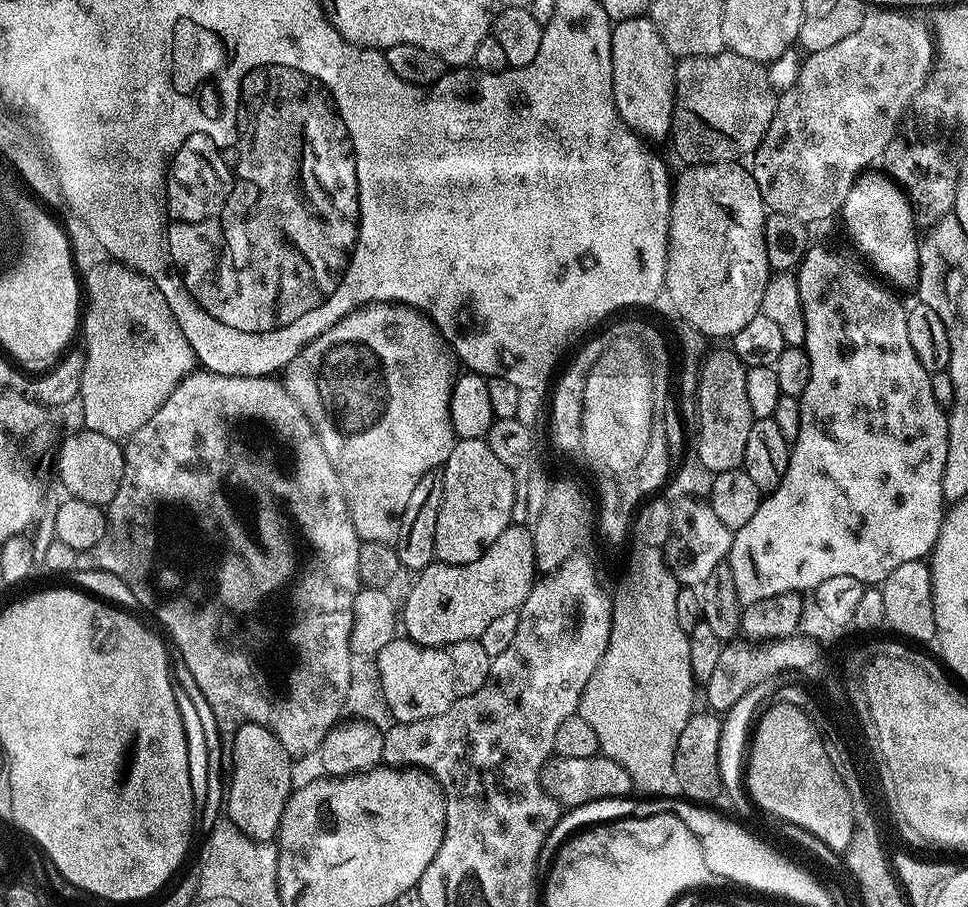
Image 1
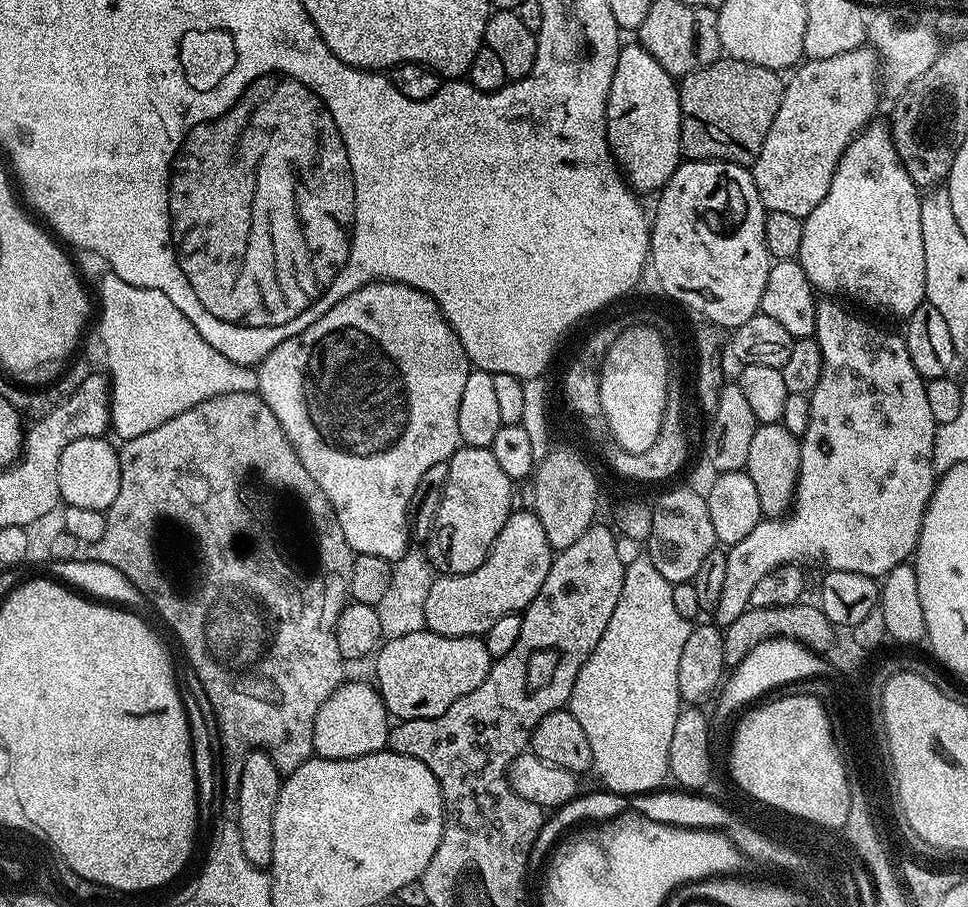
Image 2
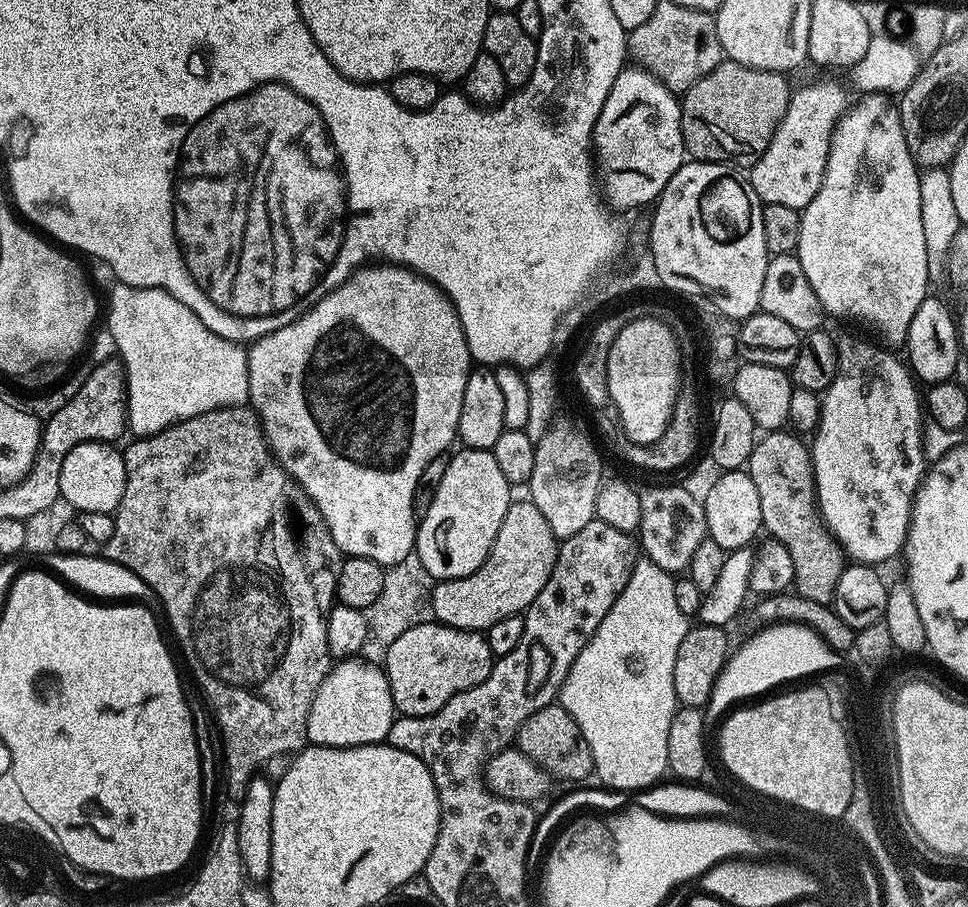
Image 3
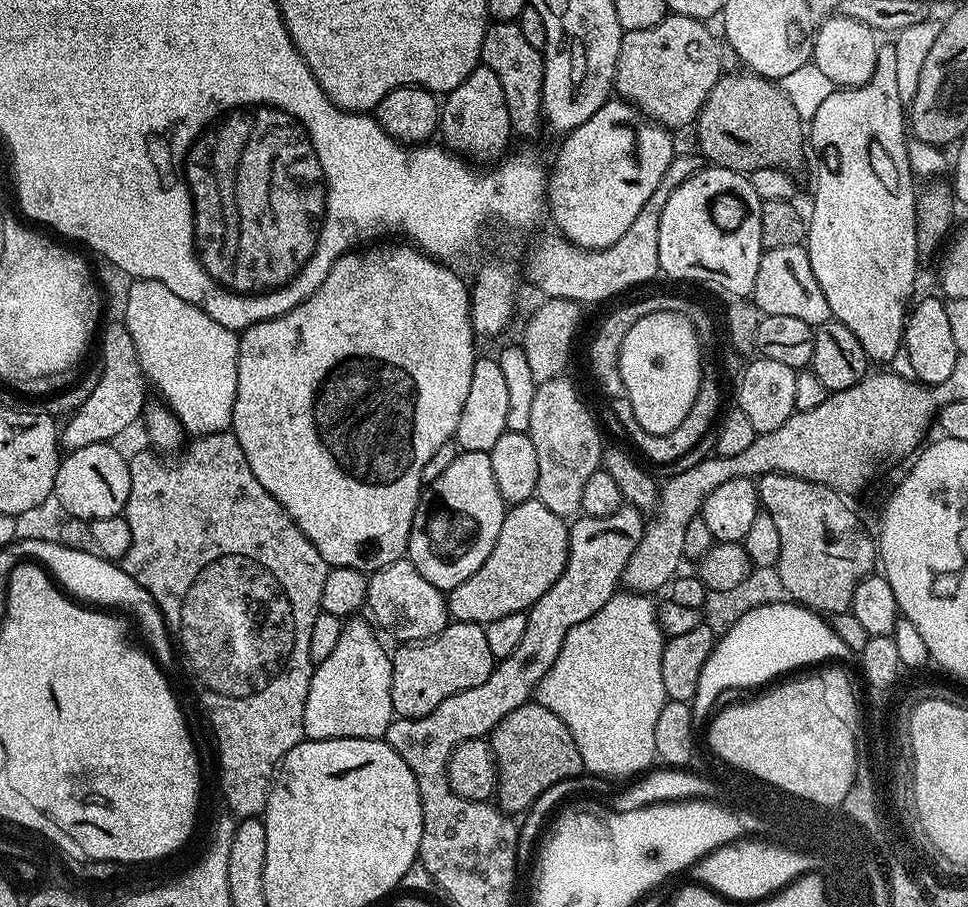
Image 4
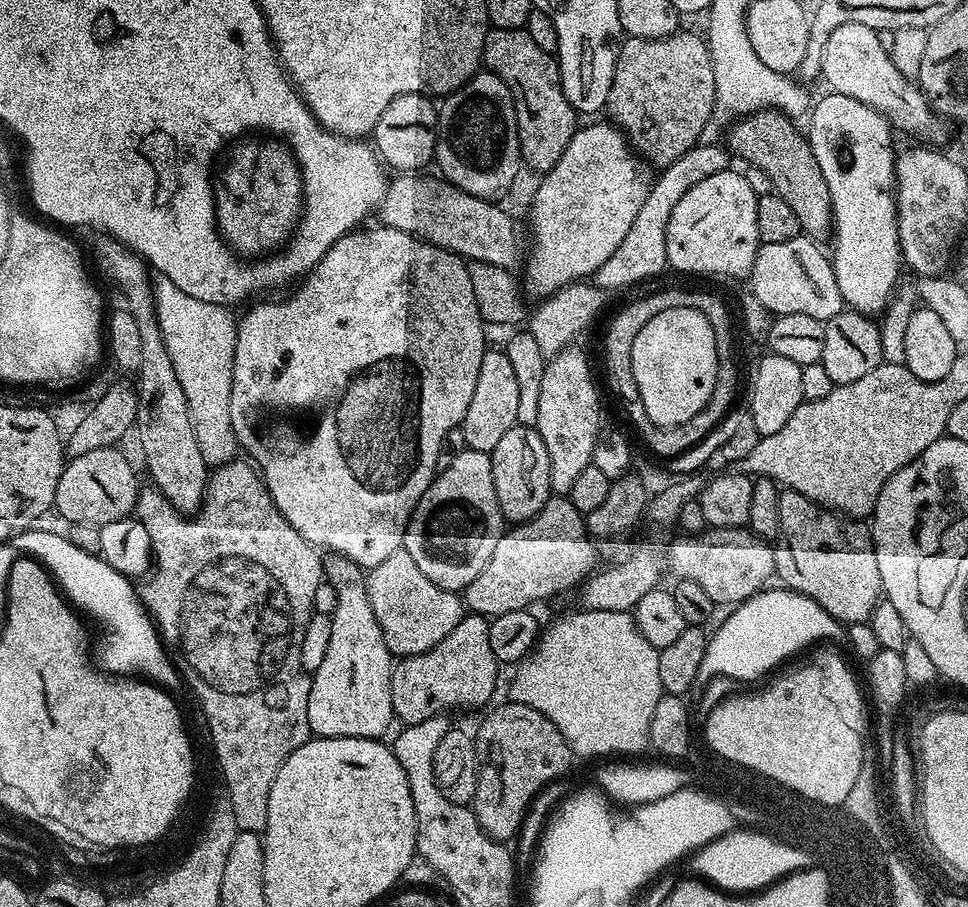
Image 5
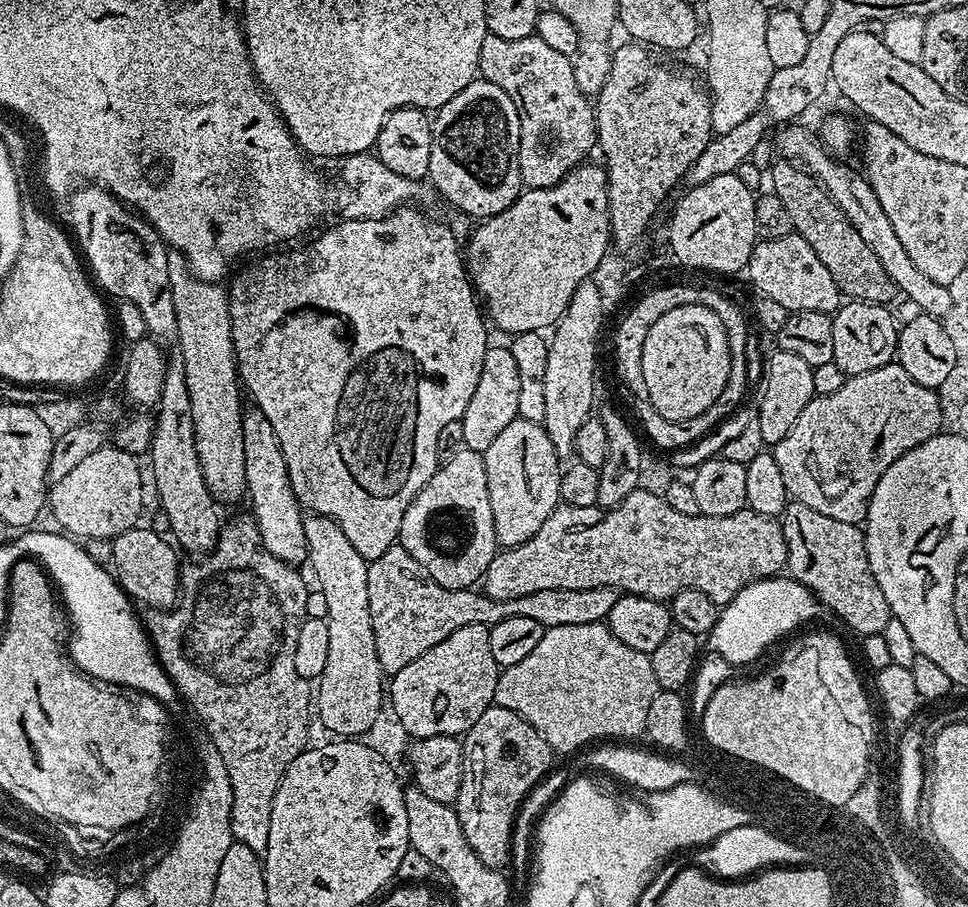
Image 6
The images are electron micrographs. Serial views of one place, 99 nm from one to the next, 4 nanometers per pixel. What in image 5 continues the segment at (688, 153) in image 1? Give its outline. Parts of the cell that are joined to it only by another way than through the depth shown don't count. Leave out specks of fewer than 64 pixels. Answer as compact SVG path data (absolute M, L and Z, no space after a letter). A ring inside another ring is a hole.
M765 108L763 112L753 112L750 116L737 119L727 129L726 147L733 157L741 156L745 165L762 170L762 174L770 178L772 192L790 206L803 235L821 238L827 232L829 235L833 227L830 194L826 190L826 178L822 178L822 170L818 170L807 135L795 126L792 118Z

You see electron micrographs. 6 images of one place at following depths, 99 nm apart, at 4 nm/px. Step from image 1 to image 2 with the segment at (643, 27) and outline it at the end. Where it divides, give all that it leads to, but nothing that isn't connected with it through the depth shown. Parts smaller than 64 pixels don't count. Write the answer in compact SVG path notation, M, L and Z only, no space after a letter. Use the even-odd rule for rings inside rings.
M638 42L625 43L614 66L606 106L608 142L625 180L637 193L659 193L682 163L680 90L677 81Z

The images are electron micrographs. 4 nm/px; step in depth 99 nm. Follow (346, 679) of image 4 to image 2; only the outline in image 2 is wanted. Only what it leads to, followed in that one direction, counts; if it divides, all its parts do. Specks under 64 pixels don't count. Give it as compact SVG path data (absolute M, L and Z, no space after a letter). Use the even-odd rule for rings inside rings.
M371 683L368 684L339 684L334 694L330 694L326 702L322 702L318 716L314 718L312 750L316 756L327 760L345 760L383 752L388 748L388 710L384 707L379 691Z

